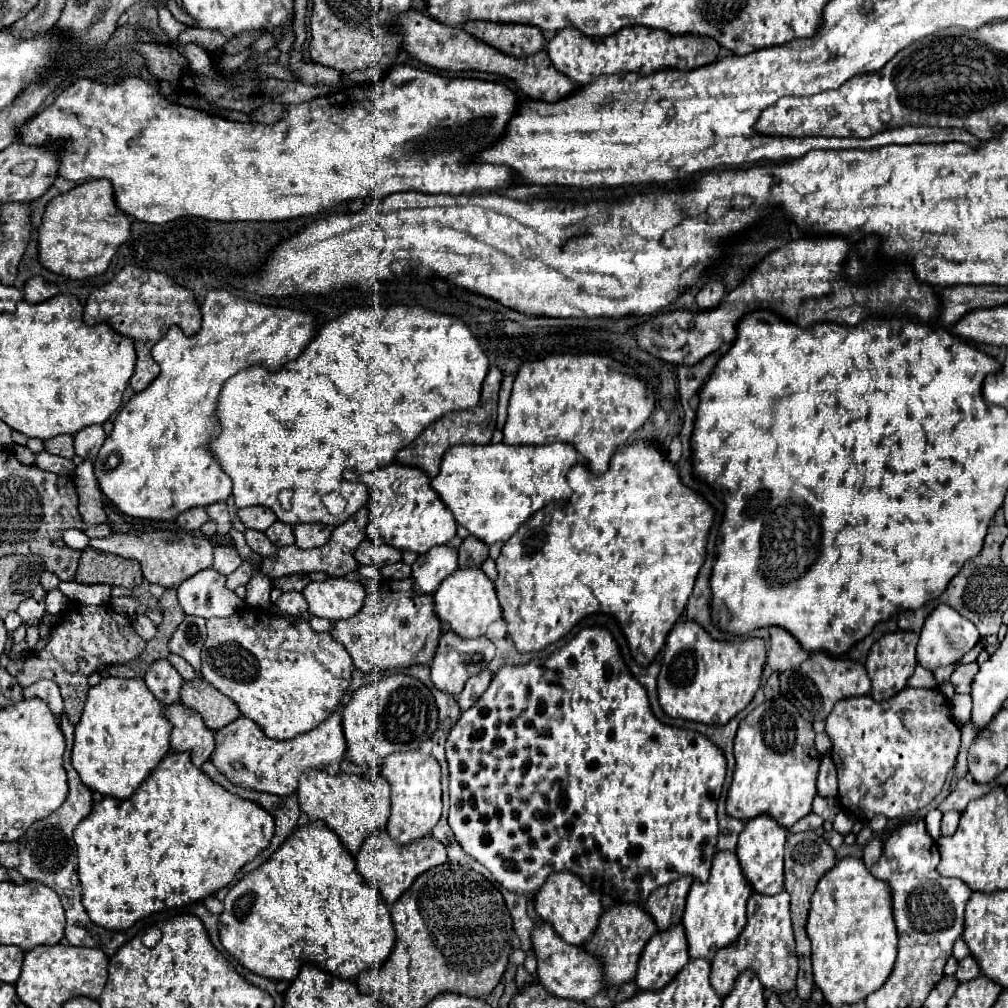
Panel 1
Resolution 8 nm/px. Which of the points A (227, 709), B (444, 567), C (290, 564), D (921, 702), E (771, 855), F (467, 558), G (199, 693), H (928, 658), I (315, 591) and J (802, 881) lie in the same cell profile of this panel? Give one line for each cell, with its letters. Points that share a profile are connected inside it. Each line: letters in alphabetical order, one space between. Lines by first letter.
A G
B
C
D
E
F
H
I
J

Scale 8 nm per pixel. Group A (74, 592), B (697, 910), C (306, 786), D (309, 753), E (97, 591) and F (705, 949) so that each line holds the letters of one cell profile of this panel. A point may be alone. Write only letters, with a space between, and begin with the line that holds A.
A E
B F
C
D

